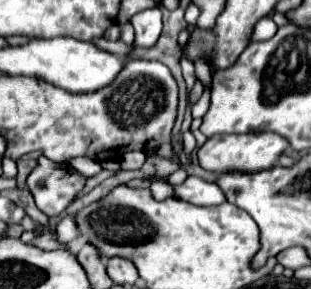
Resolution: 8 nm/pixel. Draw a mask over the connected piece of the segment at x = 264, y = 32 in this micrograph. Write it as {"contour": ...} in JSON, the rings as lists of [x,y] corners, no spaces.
{"contour":[[[264,18],[264,20],[256,22],[254,28],[252,28],[252,36],[250,36],[251,42],[266,40],[266,38],[274,36],[276,34],[276,28],[278,26],[274,24],[272,18]]]}

